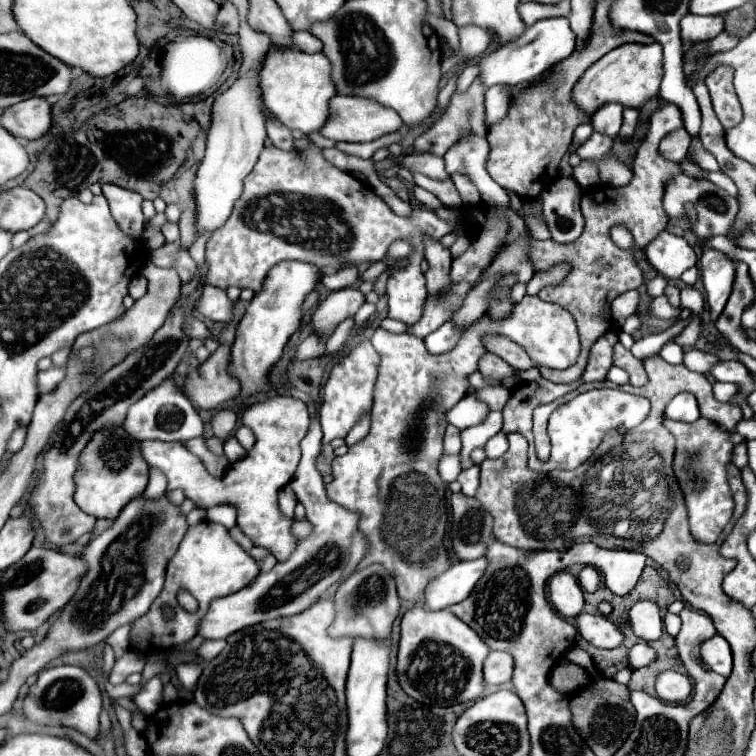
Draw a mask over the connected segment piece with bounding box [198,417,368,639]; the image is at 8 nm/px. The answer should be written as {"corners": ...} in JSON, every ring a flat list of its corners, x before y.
{"corners":[[312,417,310,431,302,439,302,459,290,481,290,487,298,495,298,499,306,507,306,519,312,523,314,531,310,537,298,543,298,549,284,563,276,563,276,567,268,573,260,573,248,587,226,595,222,599,214,599,210,603,208,613,198,625,198,635,204,639,226,639,228,635,278,617,288,617,302,613,316,599,320,599,326,589,336,583,342,575,354,571,358,561,364,557,368,543,358,531,358,515,348,509,336,505,326,495,326,485,322,481,320,471,316,469,316,457,322,449,322,429,318,417]]}

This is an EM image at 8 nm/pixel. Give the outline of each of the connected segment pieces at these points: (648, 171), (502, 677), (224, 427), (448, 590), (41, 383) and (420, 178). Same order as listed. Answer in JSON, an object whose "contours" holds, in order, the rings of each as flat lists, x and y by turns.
{"contours":[[[666,103,650,117,648,135,642,141,642,145,638,147,638,155,634,159,634,179,628,185,616,187,616,189,612,189,612,185,604,185,604,187,586,191,584,201,582,201,582,215,586,219,586,227,584,227,584,233,580,235,580,241,574,241,570,245,558,245,556,241,530,239,530,243,528,243,528,253,526,255,532,261,534,273,546,271,556,263,568,263,570,265,570,273,564,277,564,281,558,283,558,285,544,287,538,293,538,297,548,303,555,303,560,307,564,307,576,319,581,344,578,361,572,367,564,369,564,371,542,369,542,367,538,367,530,361,530,357,528,357,528,353,524,353,522,345,516,345,512,341,508,341,508,337,496,337,496,335,484,337,484,347,490,353,496,353,498,357,508,361,516,369,536,367,540,371,540,375,550,379,552,383,572,383,584,373,586,363,588,363,588,353,590,353,592,345,612,326,612,317,610,317,608,307,611,306,612,301,620,293,624,293,628,289,638,289,644,283,644,273,636,265,634,251,620,249,610,239,610,229,614,225,624,225,632,233,634,245,646,245,648,241,652,241,654,235,658,235,660,231,666,229,668,215,662,209,664,183,672,175,678,175,680,167,672,161,664,159,658,153,658,145,670,131,676,131,680,127,682,127,682,113,676,105]],[[492,651,484,663,486,685,500,685,512,679,514,657,506,651]],[[220,409,216,415,214,415,214,421,212,421,212,429,214,429,214,435,226,441,232,431,234,431,234,425,236,425,236,413,234,411,226,411,226,409]],[[484,557,476,561,454,563,452,569,430,581,424,607,430,611,440,611,464,601,468,593,472,593,472,589,476,587,476,581,480,581,480,577,484,575,486,567,488,561]],[[52,367,50,371,40,371,38,373,38,389,40,393,48,393,52,389,58,387,58,383,64,379,66,375,66,369,58,369,58,367]],[[414,173,414,179,416,179,418,187,434,193,442,201,444,207,452,207,454,209,456,205,458,207,462,205,462,199,458,197,458,191,456,191,456,187,454,187,454,183,450,179,448,181,434,181,434,179,430,179,426,175,420,175,420,173]]]}

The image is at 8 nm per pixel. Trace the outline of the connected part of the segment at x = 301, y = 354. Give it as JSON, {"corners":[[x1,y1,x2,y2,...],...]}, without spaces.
{"corners":[[311,334,298,347,291,361,306,360,324,355,327,340,320,339,318,334]]}

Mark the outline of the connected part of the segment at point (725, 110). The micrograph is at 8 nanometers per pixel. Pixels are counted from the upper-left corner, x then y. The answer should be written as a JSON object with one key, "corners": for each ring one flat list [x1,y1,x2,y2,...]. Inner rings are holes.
{"corners":[[718,65,708,77,706,87,710,89,714,111,720,119,720,123,730,129,736,127,742,121,742,109,738,105,738,97,732,85,732,67]]}

